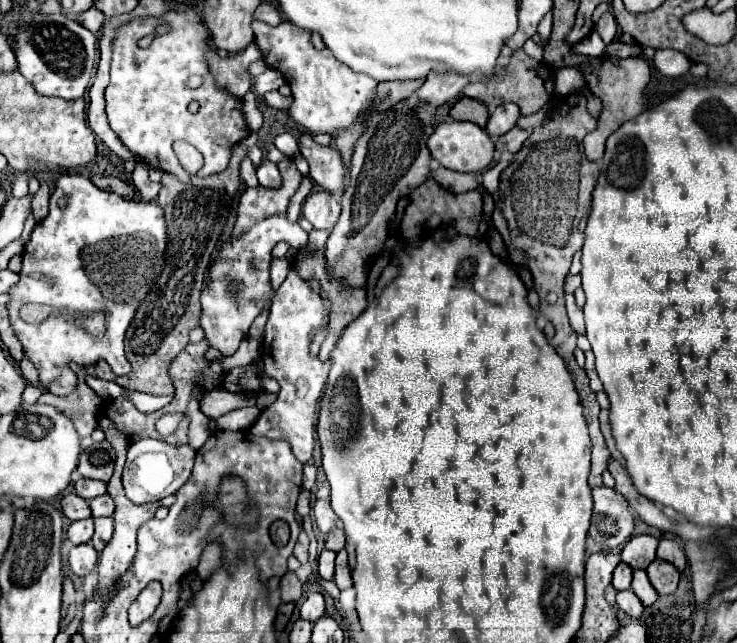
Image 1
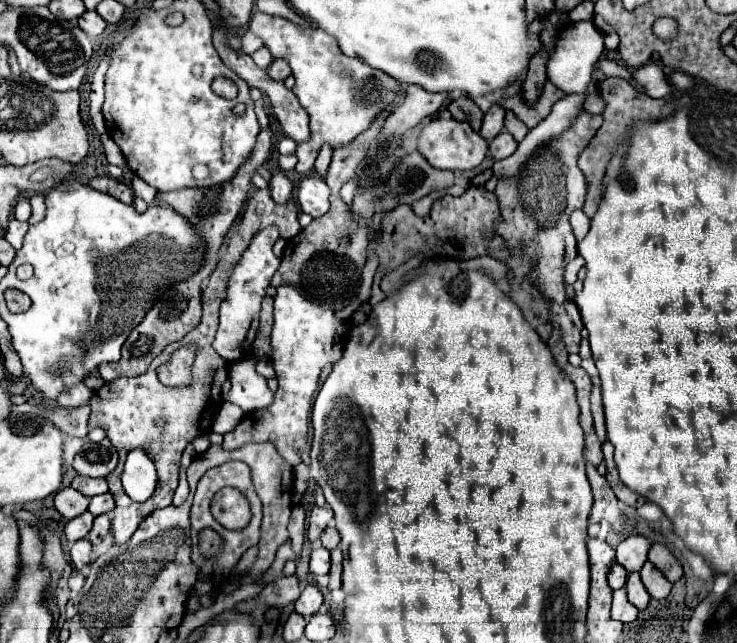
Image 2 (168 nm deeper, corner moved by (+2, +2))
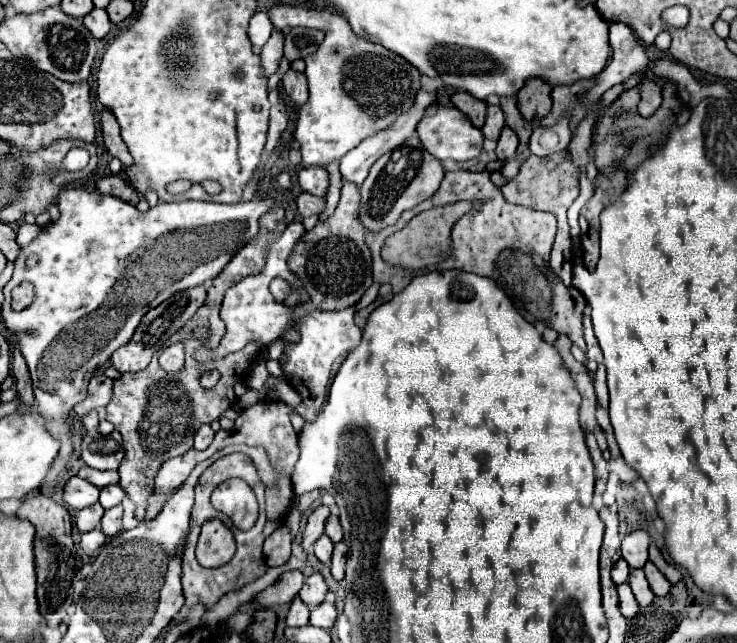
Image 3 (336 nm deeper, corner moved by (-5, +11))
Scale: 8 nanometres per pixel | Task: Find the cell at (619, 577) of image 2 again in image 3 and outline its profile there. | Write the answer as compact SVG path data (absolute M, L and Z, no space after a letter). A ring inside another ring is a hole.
M620 559L620 561L614 565L614 569L612 569L612 581L614 581L616 585L620 585L620 583L624 583L624 581L628 579L628 573L630 573L628 563L626 563L624 559Z

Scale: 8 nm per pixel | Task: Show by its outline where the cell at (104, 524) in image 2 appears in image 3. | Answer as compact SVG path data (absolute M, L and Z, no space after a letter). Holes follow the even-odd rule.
M116 505L112 509L108 509L102 517L102 531L112 537L118 535L122 531L122 505Z

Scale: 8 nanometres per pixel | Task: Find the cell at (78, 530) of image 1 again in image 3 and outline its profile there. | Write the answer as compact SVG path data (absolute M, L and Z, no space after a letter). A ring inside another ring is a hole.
M94 503L92 507L84 507L82 511L78 511L76 527L80 529L80 533L86 533L86 531L92 531L92 529L98 529L98 527L100 527L102 513L104 513L104 507L102 507L100 503Z

